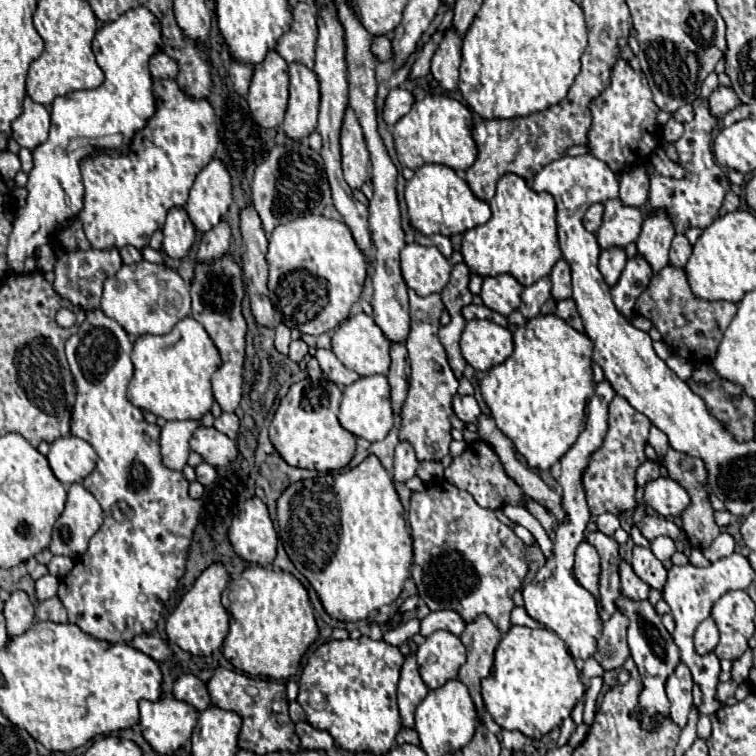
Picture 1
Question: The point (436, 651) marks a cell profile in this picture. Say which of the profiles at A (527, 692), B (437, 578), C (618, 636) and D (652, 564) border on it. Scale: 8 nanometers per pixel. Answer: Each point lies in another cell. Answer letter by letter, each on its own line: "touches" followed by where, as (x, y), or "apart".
A: apart
B: apart
C: apart
D: apart

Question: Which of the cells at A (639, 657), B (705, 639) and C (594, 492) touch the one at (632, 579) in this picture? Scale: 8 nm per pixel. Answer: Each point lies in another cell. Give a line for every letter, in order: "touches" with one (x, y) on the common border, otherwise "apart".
A: touches (631, 597)
B: apart
C: apart

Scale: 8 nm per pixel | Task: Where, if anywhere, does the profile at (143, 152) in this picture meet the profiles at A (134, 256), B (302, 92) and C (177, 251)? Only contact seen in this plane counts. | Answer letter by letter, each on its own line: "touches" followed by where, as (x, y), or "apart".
A: touches (131, 245)
B: apart
C: touches (167, 213)

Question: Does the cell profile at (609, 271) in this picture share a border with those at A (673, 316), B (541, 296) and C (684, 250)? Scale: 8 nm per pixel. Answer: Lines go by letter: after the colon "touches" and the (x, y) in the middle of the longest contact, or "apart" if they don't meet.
A: apart
B: apart
C: apart

